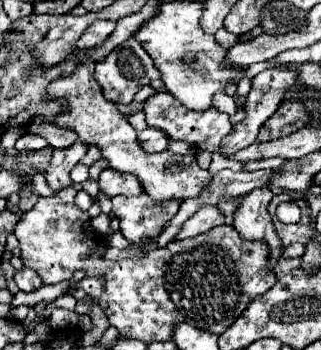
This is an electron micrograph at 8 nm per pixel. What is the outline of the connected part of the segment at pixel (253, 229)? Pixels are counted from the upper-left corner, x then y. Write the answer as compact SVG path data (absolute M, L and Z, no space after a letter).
M269 187L253 189L247 195L241 197L235 213L233 213L233 227L243 235L245 239L263 239L271 247L271 267L275 267L281 247L279 237L275 235L271 217L267 213L267 205L273 199L273 191Z

